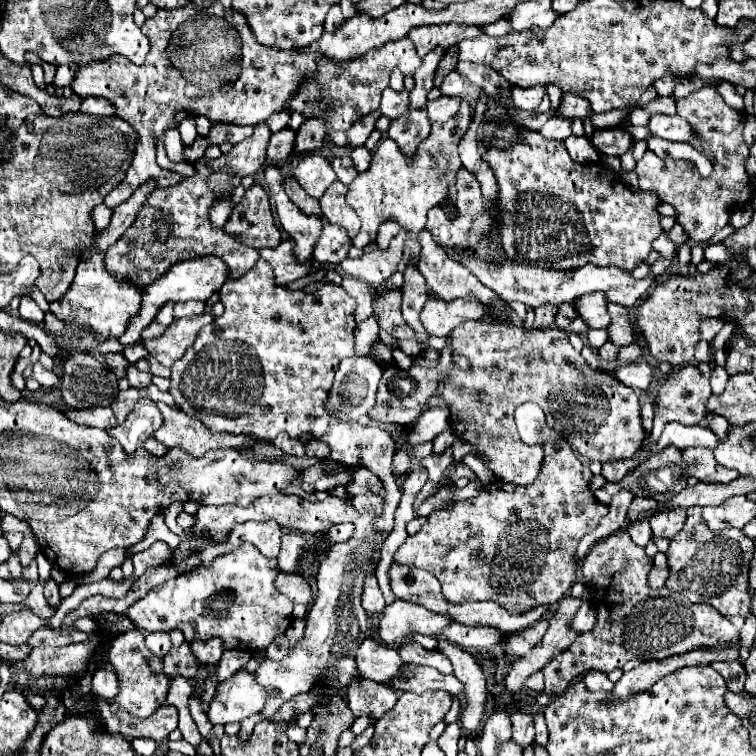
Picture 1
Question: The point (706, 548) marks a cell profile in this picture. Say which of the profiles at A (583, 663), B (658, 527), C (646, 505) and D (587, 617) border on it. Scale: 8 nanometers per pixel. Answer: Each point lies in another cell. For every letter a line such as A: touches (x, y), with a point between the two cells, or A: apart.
A: touches (696, 602)
B: touches (682, 527)
C: apart
D: apart

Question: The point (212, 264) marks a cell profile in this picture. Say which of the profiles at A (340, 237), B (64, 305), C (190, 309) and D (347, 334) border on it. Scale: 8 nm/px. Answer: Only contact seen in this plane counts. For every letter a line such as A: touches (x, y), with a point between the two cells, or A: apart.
A: apart
B: touches (134, 315)
C: touches (190, 299)
D: touches (223, 284)

